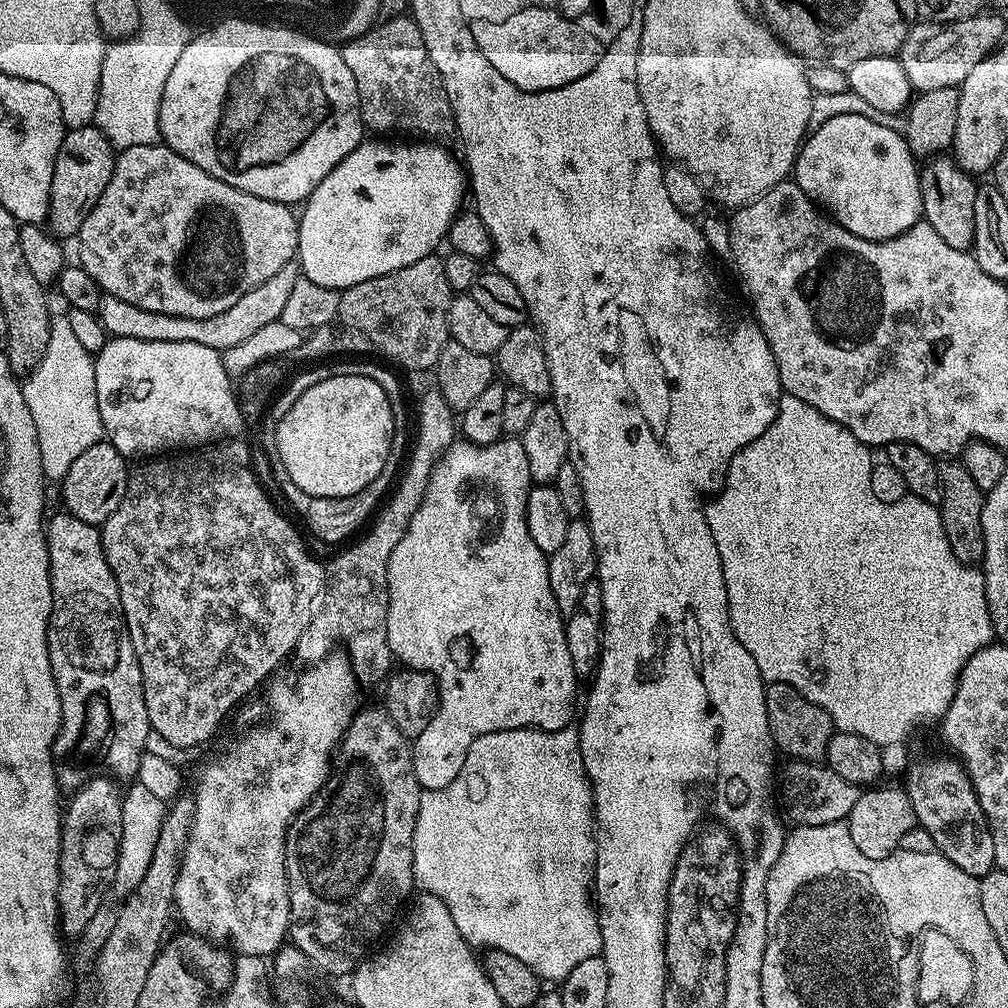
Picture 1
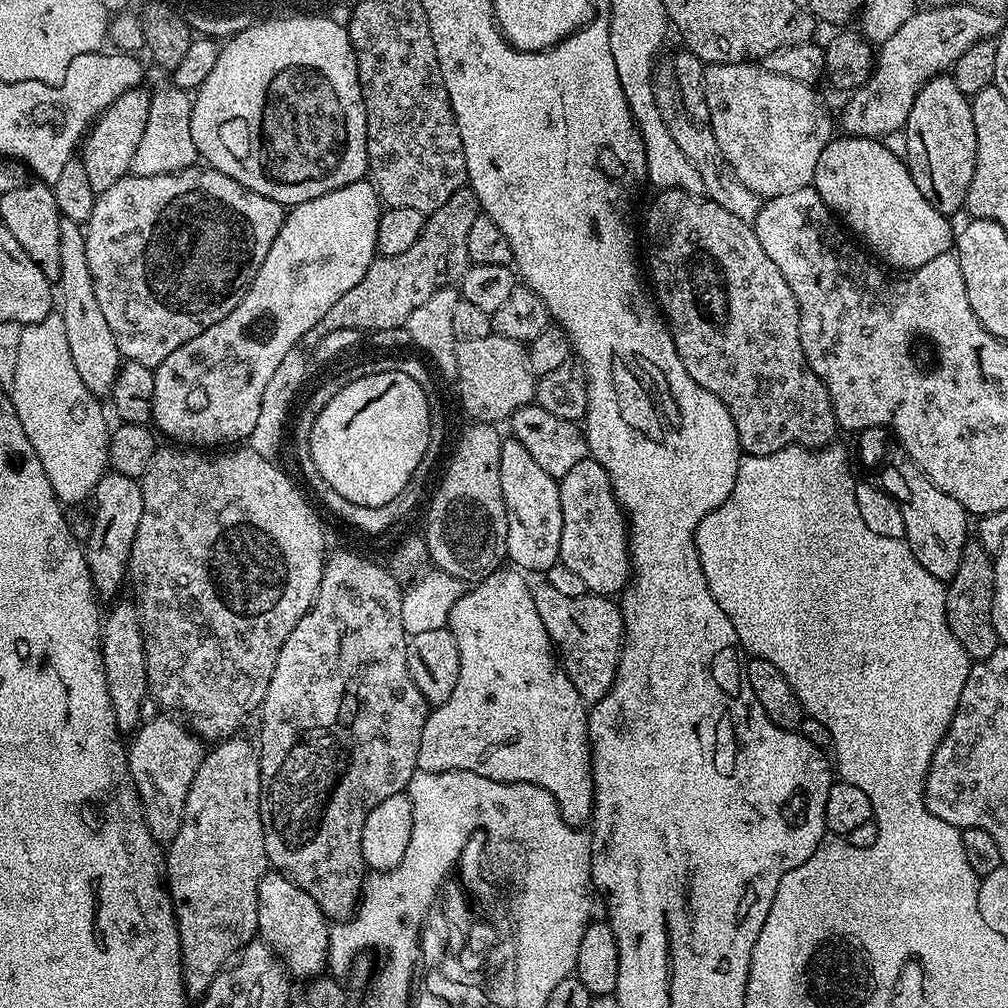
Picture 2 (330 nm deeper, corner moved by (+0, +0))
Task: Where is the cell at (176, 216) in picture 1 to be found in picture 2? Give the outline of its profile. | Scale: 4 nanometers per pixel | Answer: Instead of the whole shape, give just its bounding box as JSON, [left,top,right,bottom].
[84,166,286,369]

